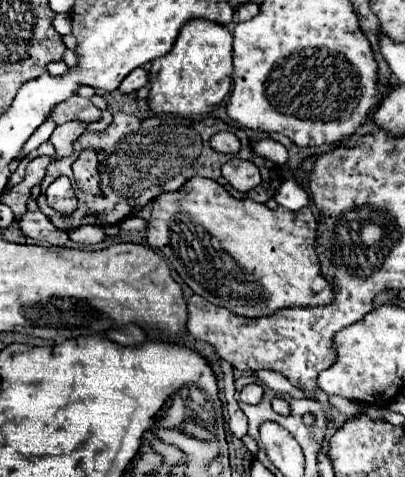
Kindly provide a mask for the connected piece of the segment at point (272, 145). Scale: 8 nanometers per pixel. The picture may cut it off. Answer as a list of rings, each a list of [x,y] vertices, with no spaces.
[[[261,139],[261,141],[257,141],[257,145],[253,145],[253,151],[257,155],[277,163],[277,165],[283,165],[287,161],[287,149],[281,143],[273,141],[273,139]]]

